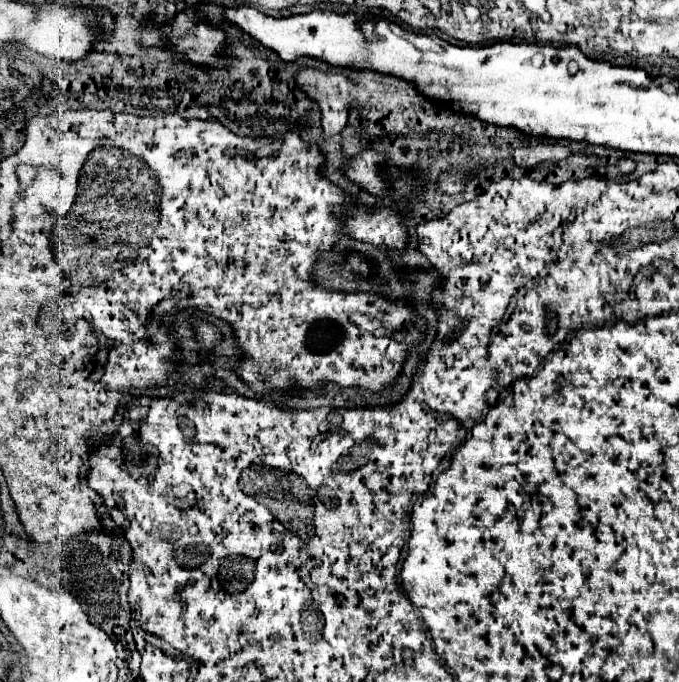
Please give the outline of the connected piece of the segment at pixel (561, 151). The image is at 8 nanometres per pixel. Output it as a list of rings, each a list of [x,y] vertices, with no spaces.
[[[540,144],[534,148],[518,148],[512,152],[512,158],[520,168],[534,168],[546,160],[566,160],[568,156],[572,156],[572,150],[560,144]]]

